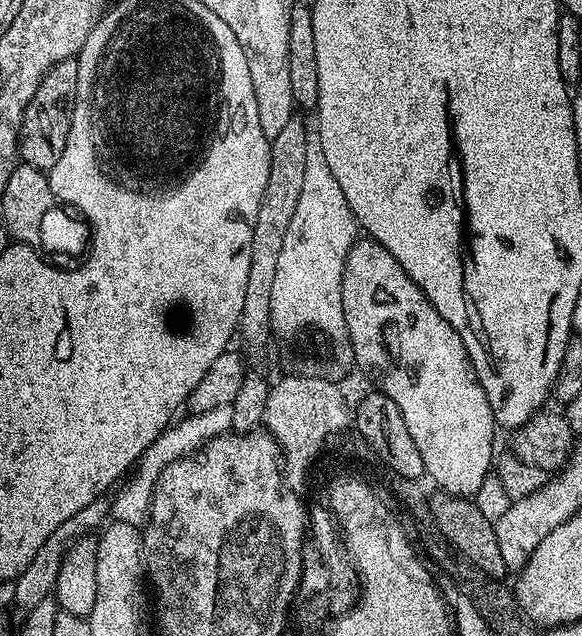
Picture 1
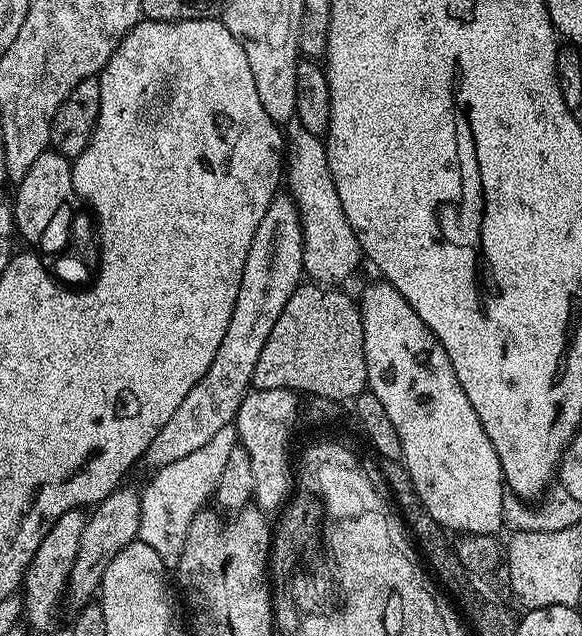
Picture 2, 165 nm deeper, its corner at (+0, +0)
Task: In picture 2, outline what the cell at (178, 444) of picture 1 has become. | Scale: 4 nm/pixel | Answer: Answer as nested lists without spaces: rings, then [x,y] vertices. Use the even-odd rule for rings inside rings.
[[[234,424],[222,426],[201,449],[157,469],[150,484],[141,491],[142,512],[139,515],[137,539],[153,547],[165,567],[174,568],[180,563],[190,524],[197,513],[207,505],[207,500],[215,495],[226,461],[230,458],[231,450],[238,446],[238,441],[239,436]]]

